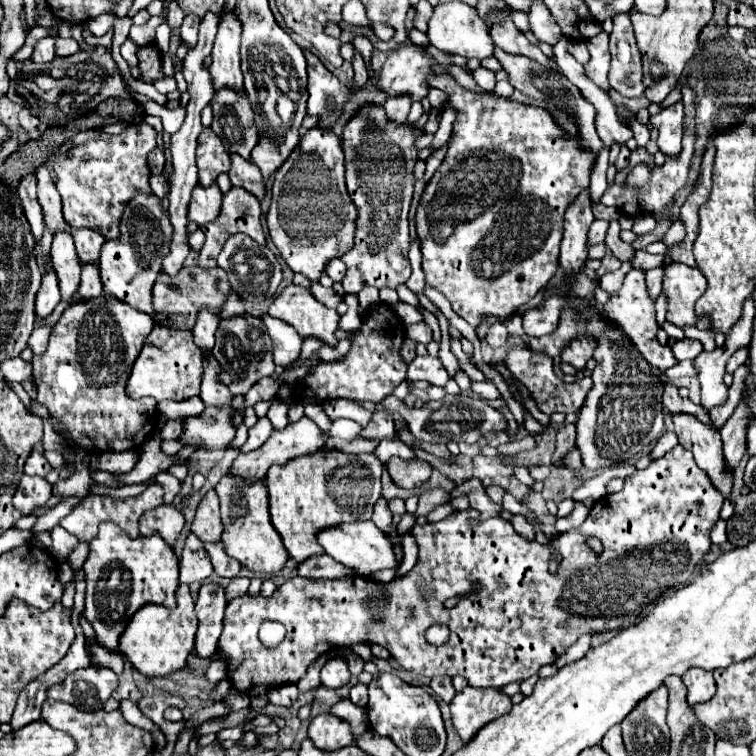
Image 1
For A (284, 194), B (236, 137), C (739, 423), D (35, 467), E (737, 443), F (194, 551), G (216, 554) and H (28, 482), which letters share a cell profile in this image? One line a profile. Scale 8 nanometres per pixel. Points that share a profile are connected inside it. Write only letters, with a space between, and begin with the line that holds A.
A
B
C E
D
F
G
H

